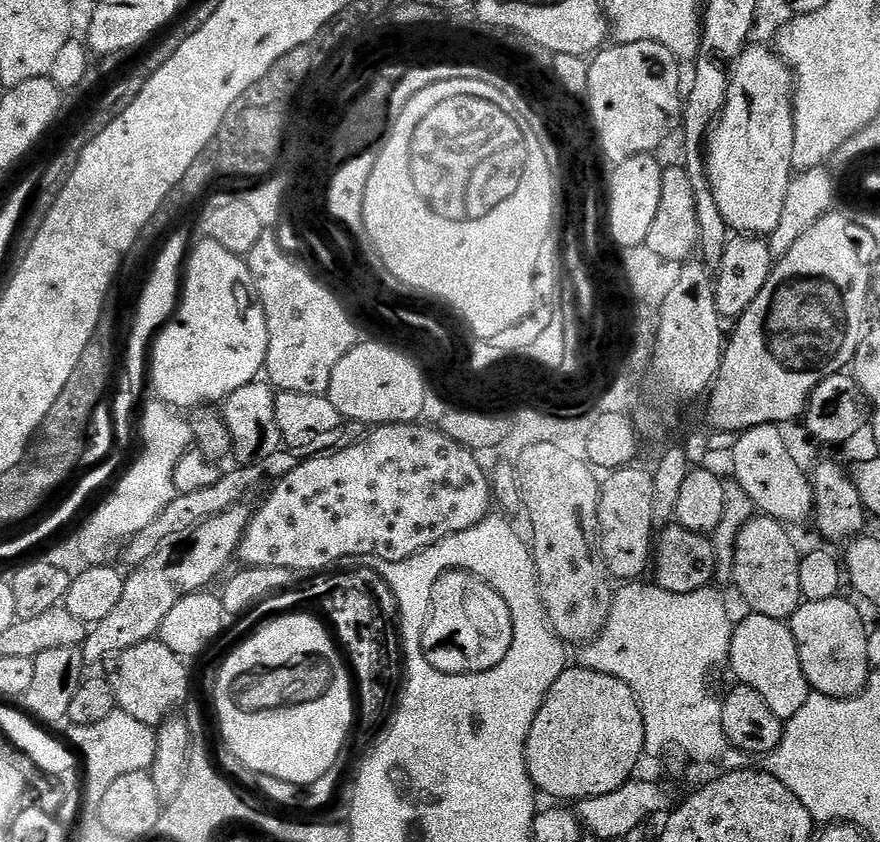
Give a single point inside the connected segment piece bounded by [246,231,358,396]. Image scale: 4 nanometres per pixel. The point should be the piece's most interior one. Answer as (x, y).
(308, 335)

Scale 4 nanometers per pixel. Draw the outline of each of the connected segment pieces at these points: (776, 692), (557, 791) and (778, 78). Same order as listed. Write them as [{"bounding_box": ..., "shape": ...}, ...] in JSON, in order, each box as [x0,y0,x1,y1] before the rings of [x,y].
[{"bounding_box":[728,612,810,722],"shape":[[[752,612],[732,630],[728,664],[739,683],[750,686],[762,694],[762,702],[781,722],[787,722],[806,706],[810,695],[808,679],[798,658],[798,646],[791,627],[783,620],[766,618]]]},{"bounding_box":[526,666,644,802],"shape":[[[579,666],[565,667],[554,686],[550,686],[526,738],[526,766],[530,778],[543,795],[545,792],[553,796],[556,802],[579,802],[618,790],[633,779],[635,772],[632,771],[644,755],[644,719],[630,686],[618,677]]]},{"bounding_box":[706,42,794,238],"shape":[[[757,42],[749,43],[747,48],[742,49],[740,55],[736,57],[734,63],[731,65],[730,75],[728,77],[726,102],[724,103],[724,108],[720,112],[719,120],[715,121],[714,127],[711,129],[710,135],[706,140],[706,163],[708,166],[709,184],[712,187],[714,199],[729,229],[736,234],[747,234],[750,236],[768,238],[778,226],[783,202],[786,199],[788,184],[791,183],[794,177],[794,169],[792,166],[792,155],[794,154],[794,118],[792,117],[794,73],[771,47],[768,47],[769,49],[763,48],[762,45],[756,43]]]}]

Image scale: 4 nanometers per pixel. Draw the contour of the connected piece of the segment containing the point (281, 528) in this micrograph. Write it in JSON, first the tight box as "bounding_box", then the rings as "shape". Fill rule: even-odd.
{"bounding_box":[239,422,494,574],"shape":[[[424,422],[382,424],[373,427],[369,431],[372,433],[365,440],[360,440],[357,444],[350,445],[349,448],[337,447],[335,450],[315,454],[316,456],[309,455],[307,458],[301,459],[296,470],[290,471],[290,474],[286,474],[285,477],[271,485],[272,493],[265,498],[264,505],[257,512],[251,513],[248,529],[244,531],[244,536],[240,539],[239,559],[244,559],[243,563],[249,568],[254,566],[282,566],[286,570],[294,570],[298,574],[304,574],[304,572],[320,574],[339,565],[336,564],[339,560],[340,563],[347,562],[351,556],[372,556],[376,560],[402,562],[462,530],[470,530],[481,524],[485,516],[489,515],[491,508],[488,507],[493,507],[494,504],[489,473],[484,472],[482,466],[475,460],[475,452],[464,448],[456,441],[452,441],[446,433],[437,430],[435,427],[432,428],[427,428]]]}

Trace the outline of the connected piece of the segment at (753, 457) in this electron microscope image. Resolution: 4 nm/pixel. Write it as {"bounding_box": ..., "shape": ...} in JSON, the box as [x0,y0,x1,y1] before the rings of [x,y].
{"bounding_box":[732,424,813,526],"shape":[[[774,424],[754,426],[750,430],[739,433],[735,437],[736,445],[732,448],[732,472],[735,483],[750,498],[753,509],[757,513],[779,520],[785,526],[793,526],[799,520],[804,520],[813,515],[812,506],[812,481],[807,471],[800,469],[800,464],[784,449],[784,436],[779,427]]]}

